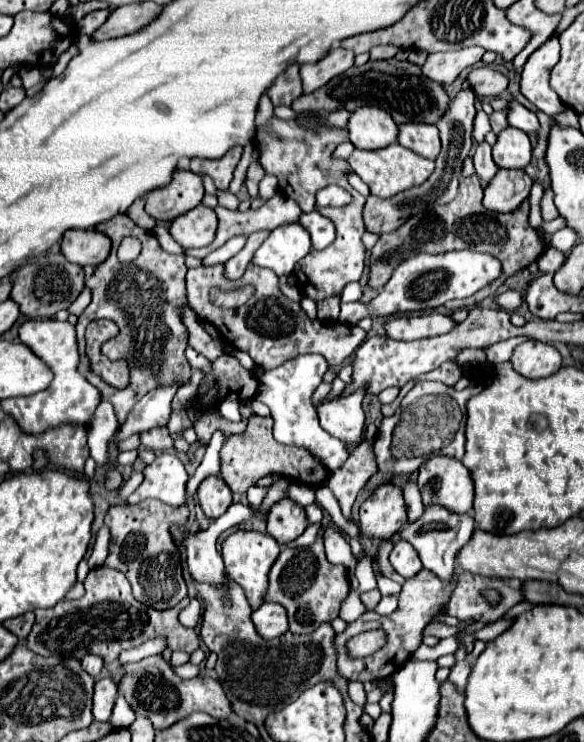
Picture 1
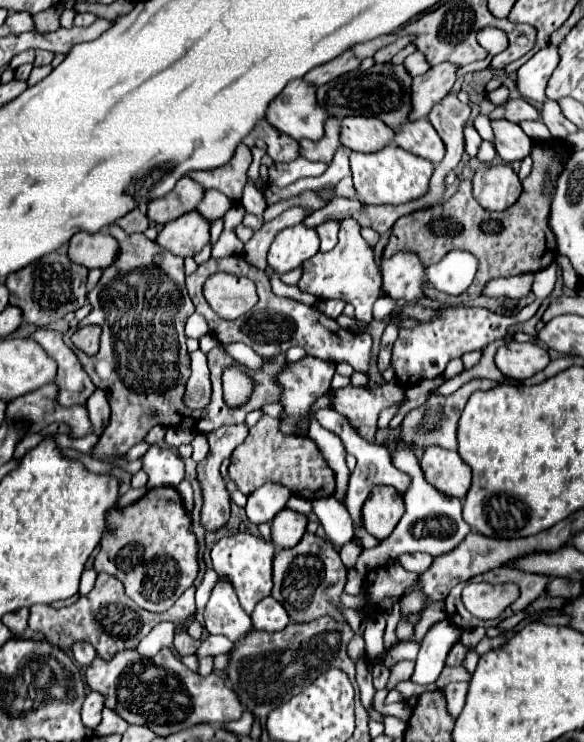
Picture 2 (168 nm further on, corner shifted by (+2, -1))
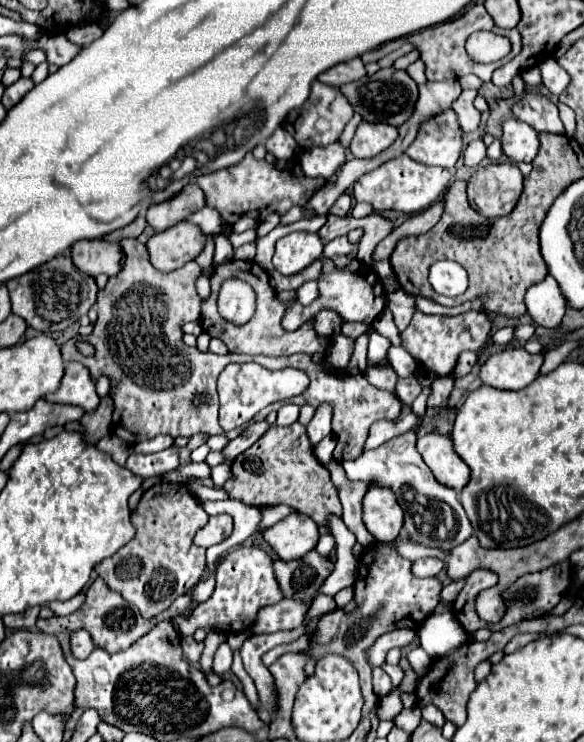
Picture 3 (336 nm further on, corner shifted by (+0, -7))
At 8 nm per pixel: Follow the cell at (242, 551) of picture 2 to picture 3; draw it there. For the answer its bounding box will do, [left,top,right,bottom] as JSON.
[171,546,283,636]

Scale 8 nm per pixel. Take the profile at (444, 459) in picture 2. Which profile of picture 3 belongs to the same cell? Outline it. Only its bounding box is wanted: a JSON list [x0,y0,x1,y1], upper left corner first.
[417,434,471,492]

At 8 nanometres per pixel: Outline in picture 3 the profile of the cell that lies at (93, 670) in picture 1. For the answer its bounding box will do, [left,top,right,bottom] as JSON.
[71,630,95,660]

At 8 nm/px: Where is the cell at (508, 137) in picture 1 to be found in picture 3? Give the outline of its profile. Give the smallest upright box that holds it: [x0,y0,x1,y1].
[501,118,539,162]

